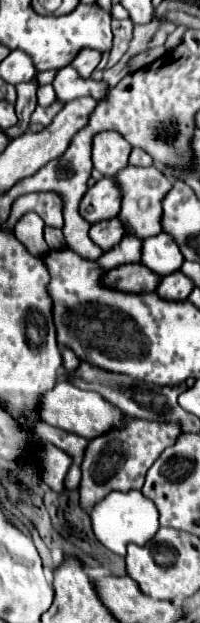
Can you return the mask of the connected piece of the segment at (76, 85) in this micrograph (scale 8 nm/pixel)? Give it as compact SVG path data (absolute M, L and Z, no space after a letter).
M71 65L57 71L57 75L53 79L53 89L55 89L57 101L63 105L73 99L79 99L79 97L93 97L95 101L103 101L109 91L105 81L83 79L79 73L75 73L75 69Z

